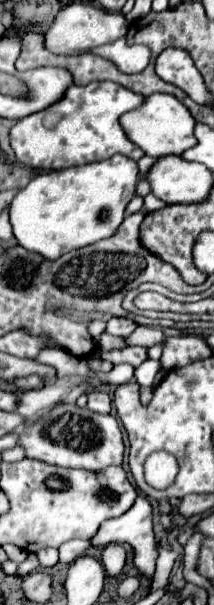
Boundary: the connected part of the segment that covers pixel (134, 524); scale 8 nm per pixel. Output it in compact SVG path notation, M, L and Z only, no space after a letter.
M139 496L131 510L119 518L111 518L101 524L99 532L91 538L93 546L129 544L133 548L133 566L149 580L155 578L157 542L153 538L151 504L145 496Z

